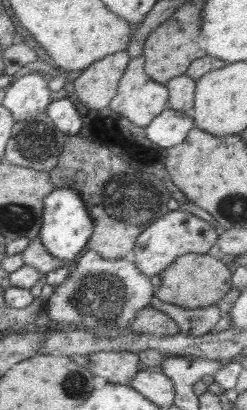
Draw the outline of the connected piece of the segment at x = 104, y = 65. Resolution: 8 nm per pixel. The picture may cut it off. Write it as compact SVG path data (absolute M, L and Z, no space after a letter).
M127 51L110 54L96 63L89 65L82 74L71 83L78 101L86 108L100 112L108 108L114 96L118 94L120 78L130 64Z

